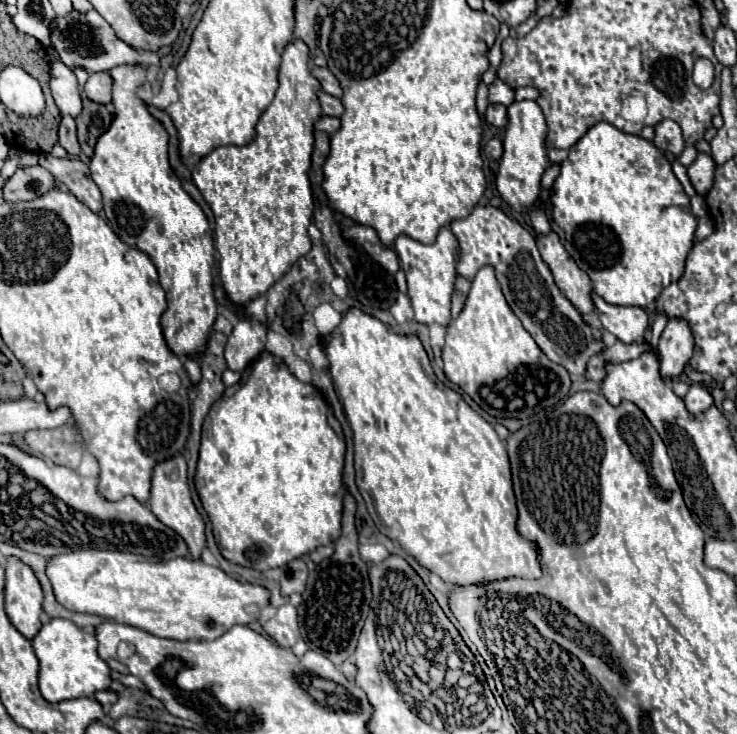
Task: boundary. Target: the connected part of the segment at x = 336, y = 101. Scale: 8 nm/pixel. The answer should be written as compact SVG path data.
M320 90L320 92L318 92L318 102L320 102L322 112L324 112L324 114L328 114L328 116L338 116L338 118L340 118L340 116L342 116L342 112L344 112L340 98L334 98L334 96L326 94L324 90Z

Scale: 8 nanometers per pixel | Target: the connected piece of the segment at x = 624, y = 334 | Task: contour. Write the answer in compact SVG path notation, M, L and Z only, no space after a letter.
M590 294L594 304L594 314L602 322L604 330L614 334L622 342L642 342L646 328L648 328L648 316L642 308L634 306L614 306L602 300L598 294Z

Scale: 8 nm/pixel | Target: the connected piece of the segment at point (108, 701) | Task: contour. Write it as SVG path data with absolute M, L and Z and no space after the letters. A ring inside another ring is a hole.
M112 690L98 692L98 694L96 694L96 696L92 696L92 698L96 698L96 700L104 706L104 710L108 710L112 704L116 704L116 702L118 702L118 694L116 694L116 692L112 692Z

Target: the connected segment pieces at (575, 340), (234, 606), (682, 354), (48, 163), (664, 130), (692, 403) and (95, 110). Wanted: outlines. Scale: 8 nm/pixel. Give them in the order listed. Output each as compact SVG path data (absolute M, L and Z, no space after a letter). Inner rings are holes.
M476 206L468 218L452 222L450 230L462 252L456 272L472 282L482 266L494 266L496 280L510 310L518 316L538 348L572 376L582 376L588 358L604 348L602 332L588 326L572 302L560 292L548 264L536 248L534 236L494 206Z
M74 550L48 558L46 576L52 582L56 602L66 610L132 624L148 634L170 640L214 640L236 624L250 624L258 620L260 610L270 604L270 592L266 588L242 584L224 574L220 568L192 558L158 560L156 556L140 556L120 550Z
M672 318L658 342L660 372L664 380L672 380L684 372L684 364L692 358L694 338L692 328L684 318Z
M40 156L40 164L60 182L68 192L72 192L82 204L86 204L92 212L102 212L102 194L98 186L90 178L88 164L74 160L74 158L52 158Z
M662 120L656 126L656 138L654 144L662 150L670 150L672 154L680 156L684 150L684 138L682 138L682 130L674 120Z
M692 384L688 394L684 396L684 404L690 414L698 414L698 412L704 412L706 408L710 408L714 404L714 400L700 384Z
M82 98L82 104L84 104L84 110L76 118L78 140L80 140L80 146L82 146L82 152L86 156L92 156L96 140L108 130L114 116L112 116L110 110L106 110L106 106L100 106L100 104L96 104L88 98Z

